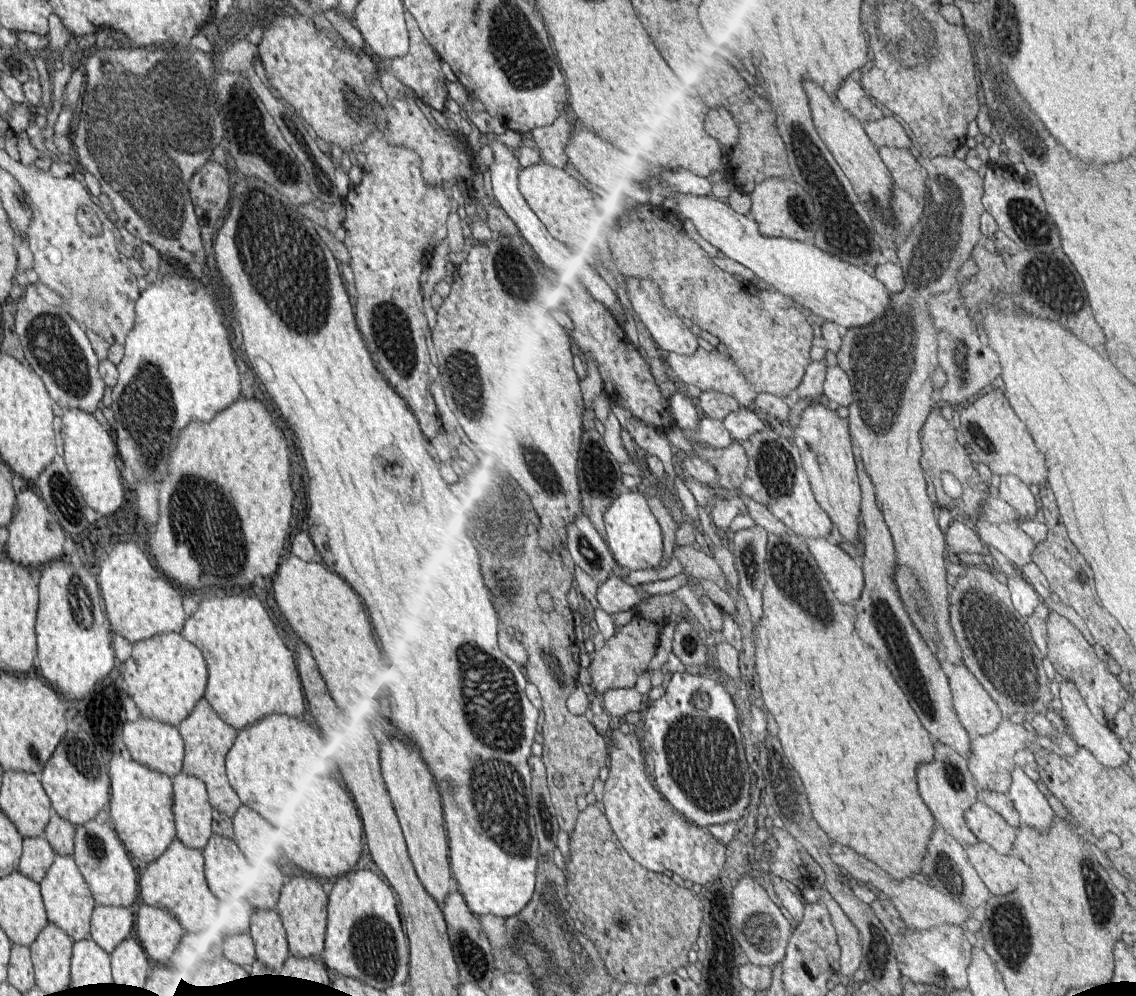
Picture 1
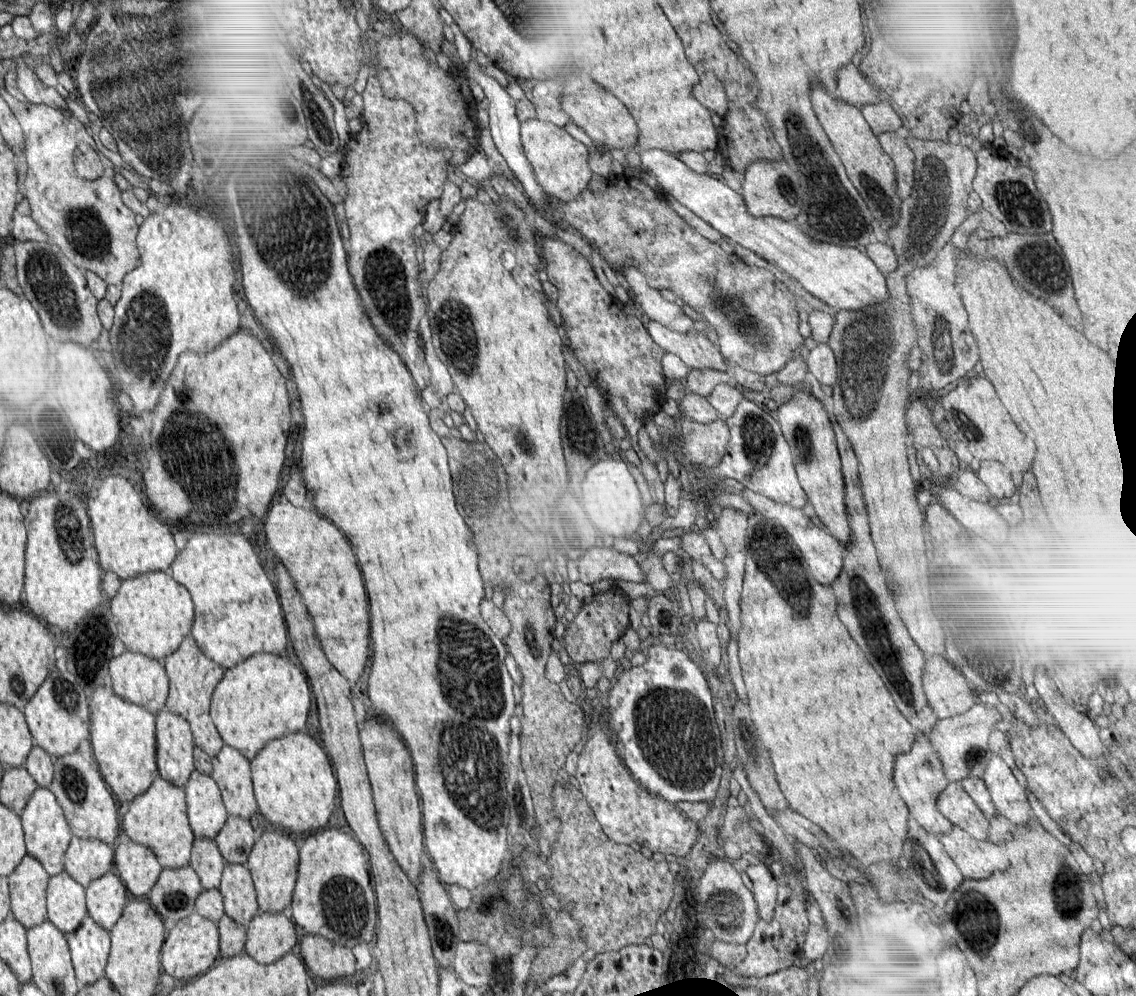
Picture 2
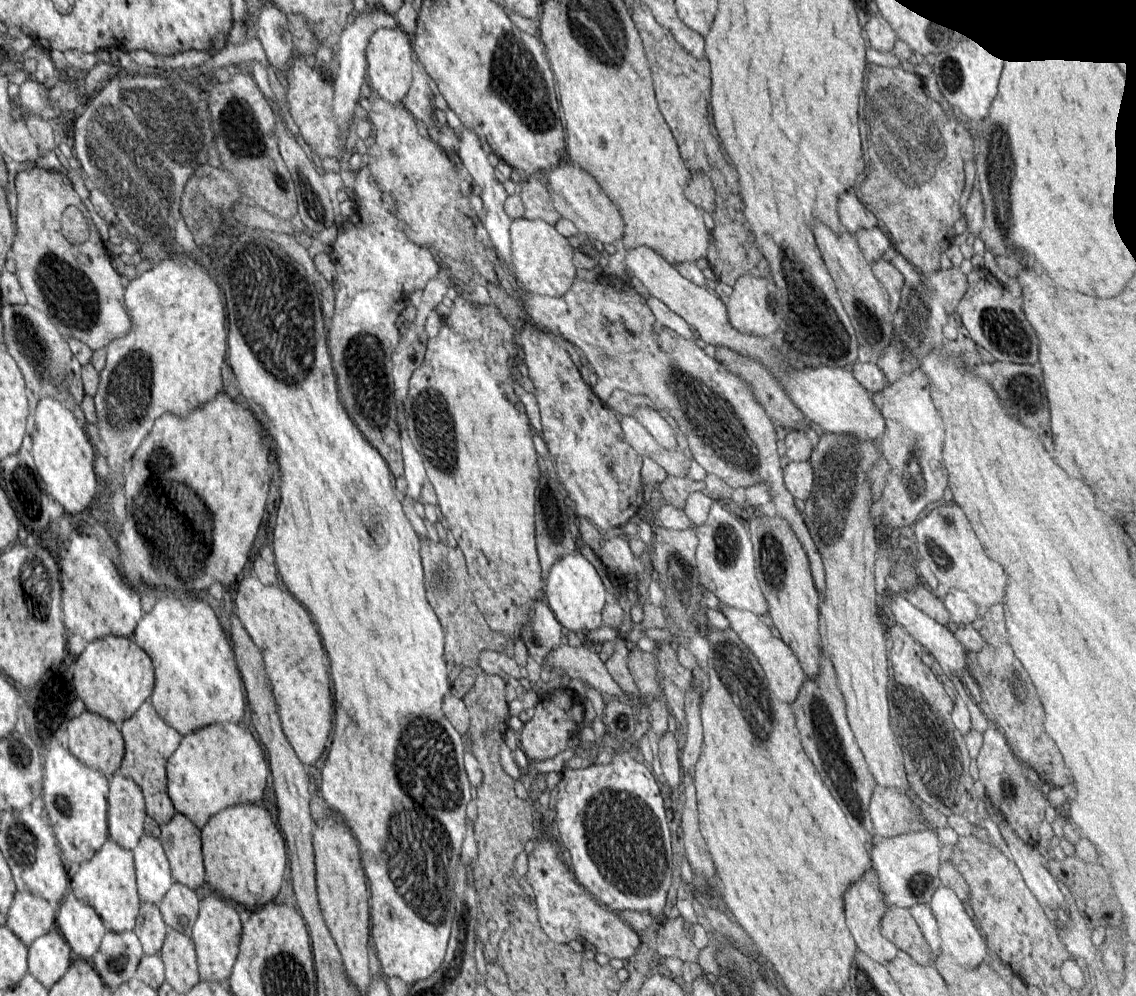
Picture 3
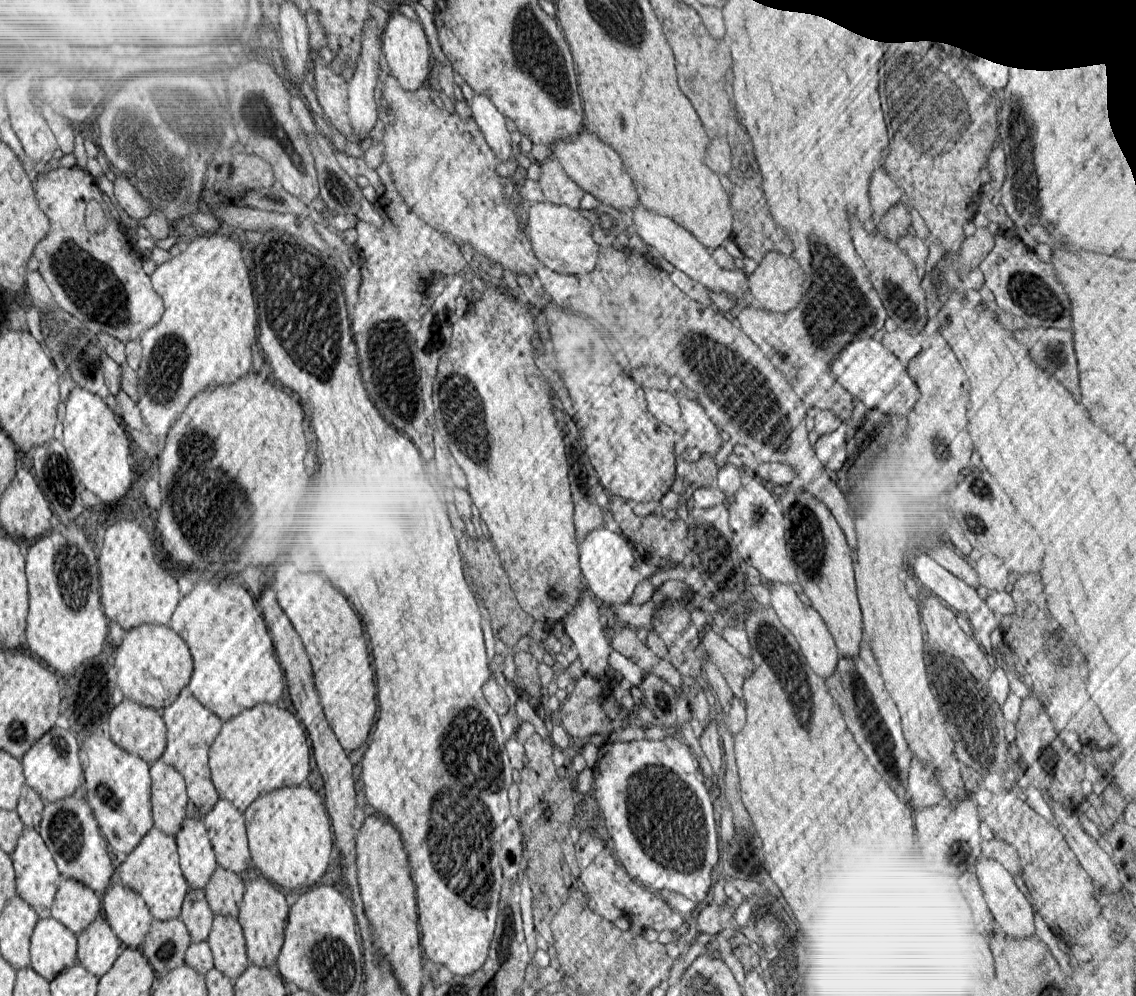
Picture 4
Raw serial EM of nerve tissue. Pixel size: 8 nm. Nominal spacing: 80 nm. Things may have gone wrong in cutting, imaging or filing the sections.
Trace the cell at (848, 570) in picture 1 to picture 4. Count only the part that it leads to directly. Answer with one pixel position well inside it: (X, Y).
(820, 652)

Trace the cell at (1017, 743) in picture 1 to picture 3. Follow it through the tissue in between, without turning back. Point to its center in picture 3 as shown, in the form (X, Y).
(908, 866)

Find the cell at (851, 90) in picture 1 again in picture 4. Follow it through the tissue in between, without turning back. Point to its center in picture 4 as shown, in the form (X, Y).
(883, 191)

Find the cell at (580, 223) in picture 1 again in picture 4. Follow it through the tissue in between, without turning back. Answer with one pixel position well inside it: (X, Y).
(562, 239)

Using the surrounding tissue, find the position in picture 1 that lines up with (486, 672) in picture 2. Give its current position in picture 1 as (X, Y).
(508, 703)

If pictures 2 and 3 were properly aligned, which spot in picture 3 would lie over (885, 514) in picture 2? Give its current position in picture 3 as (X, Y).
(852, 634)

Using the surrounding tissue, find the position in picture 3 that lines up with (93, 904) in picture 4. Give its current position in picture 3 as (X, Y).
(45, 908)

